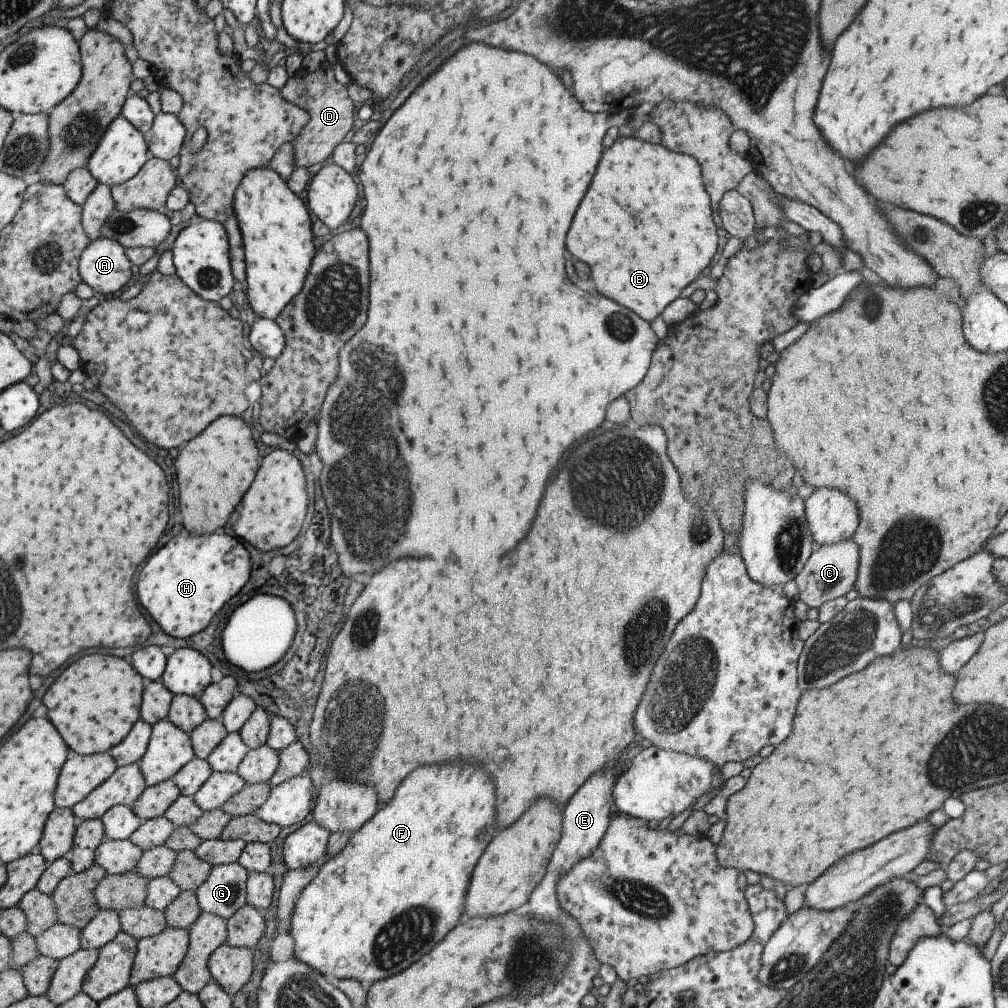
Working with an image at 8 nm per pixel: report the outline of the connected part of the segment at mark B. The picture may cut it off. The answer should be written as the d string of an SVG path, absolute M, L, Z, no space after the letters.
M617 137L599 158L599 164L595 168L591 184L589 184L583 200L579 202L579 206L573 214L573 222L571 222L571 226L567 230L567 238L565 238L565 248L567 248L567 252L571 252L573 258L583 260L583 264L587 264L591 268L593 284L595 284L595 260L597 260L597 264L599 264L597 270L603 272L603 274L597 276L597 290L603 296L607 296L607 298L623 304L625 308L633 310L645 322L649 322L660 314L669 302L675 300L681 290L697 278L703 268L709 266L711 258L715 256L715 248L717 248L717 233L715 233L715 230L711 217L710 198L702 185L698 162L692 156L667 150L663 145L654 141L648 143L639 140L637 137Z

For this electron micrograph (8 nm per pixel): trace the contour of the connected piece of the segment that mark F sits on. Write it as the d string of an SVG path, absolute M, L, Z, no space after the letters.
M449 762L449 764L417 766L413 772L409 772L401 780L401 784L395 788L393 798L387 804L383 804L381 808L377 808L361 828L354 830L345 847L326 863L323 863L316 875L301 889L289 920L289 936L294 942L293 956L327 978L353 979L365 986L405 970L411 962L414 963L423 954L427 954L457 924L459 916L464 912L466 892L472 870L481 856L483 848L487 846L487 842L491 840L491 836L495 832L497 832L495 788L481 764Z

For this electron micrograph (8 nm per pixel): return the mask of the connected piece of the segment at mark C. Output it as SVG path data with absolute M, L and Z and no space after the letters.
M853 538L813 547L801 570L794 578L798 588L798 598L805 606L818 609L828 600L845 596L848 590L854 588L858 562L858 546Z

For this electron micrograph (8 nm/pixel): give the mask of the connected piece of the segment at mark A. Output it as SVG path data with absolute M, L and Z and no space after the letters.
M97 237L95 240L89 241L78 258L78 273L81 281L85 282L94 292L101 292L101 294L113 294L119 288L123 290L129 285L135 278L129 271L130 266L125 248L118 242L103 237Z

